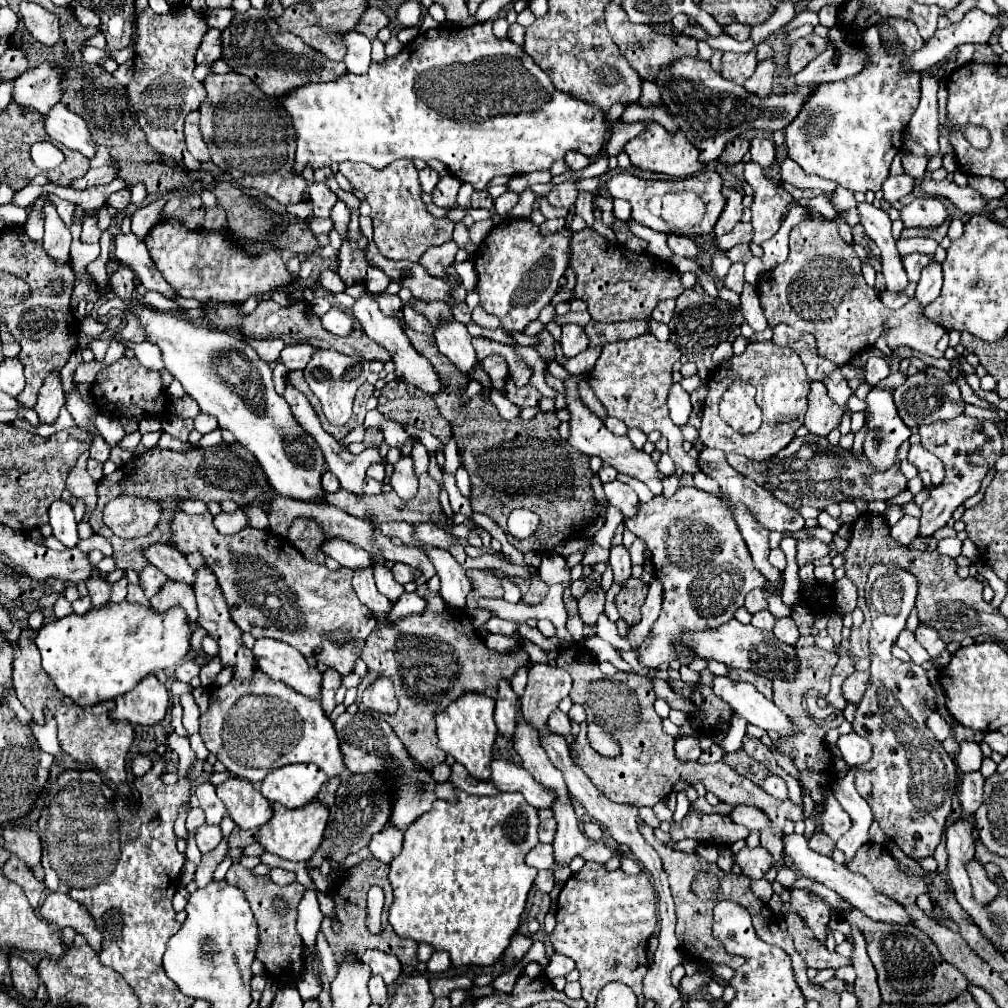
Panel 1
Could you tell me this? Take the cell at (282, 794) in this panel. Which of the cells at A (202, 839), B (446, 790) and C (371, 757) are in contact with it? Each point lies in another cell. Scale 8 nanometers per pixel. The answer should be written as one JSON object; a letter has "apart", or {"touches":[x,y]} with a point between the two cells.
{"A":"apart","B":"apart","C":"apart"}

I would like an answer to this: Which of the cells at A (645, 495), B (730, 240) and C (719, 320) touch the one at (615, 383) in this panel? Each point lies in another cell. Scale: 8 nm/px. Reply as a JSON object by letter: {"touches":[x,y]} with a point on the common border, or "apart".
{"A":"apart","B":"apart","C":{"touches":[676,346]}}

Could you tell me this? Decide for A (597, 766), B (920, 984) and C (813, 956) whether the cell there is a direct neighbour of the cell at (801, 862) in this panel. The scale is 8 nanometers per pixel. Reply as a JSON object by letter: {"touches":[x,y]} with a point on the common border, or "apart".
{"A":{"touches":[782,842]},"B":{"touches":[881,921]},"C":"apart"}

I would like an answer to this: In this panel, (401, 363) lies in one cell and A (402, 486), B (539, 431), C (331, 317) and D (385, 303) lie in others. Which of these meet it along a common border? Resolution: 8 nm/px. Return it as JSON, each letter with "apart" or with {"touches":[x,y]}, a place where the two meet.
{"A":"apart","B":{"touches":[426,359]},"C":{"touches":[352,318]},"D":{"touches":[382,312]}}

